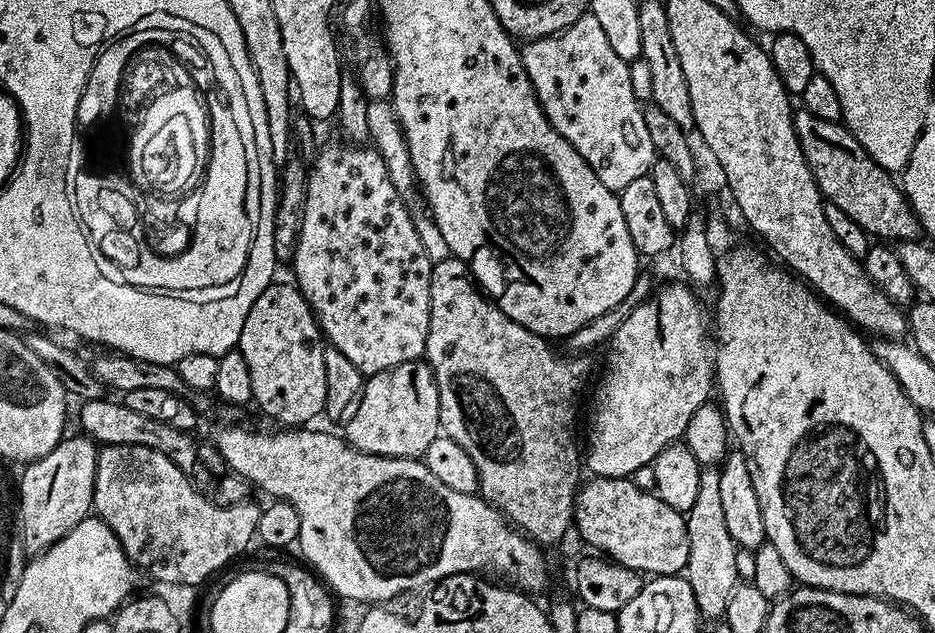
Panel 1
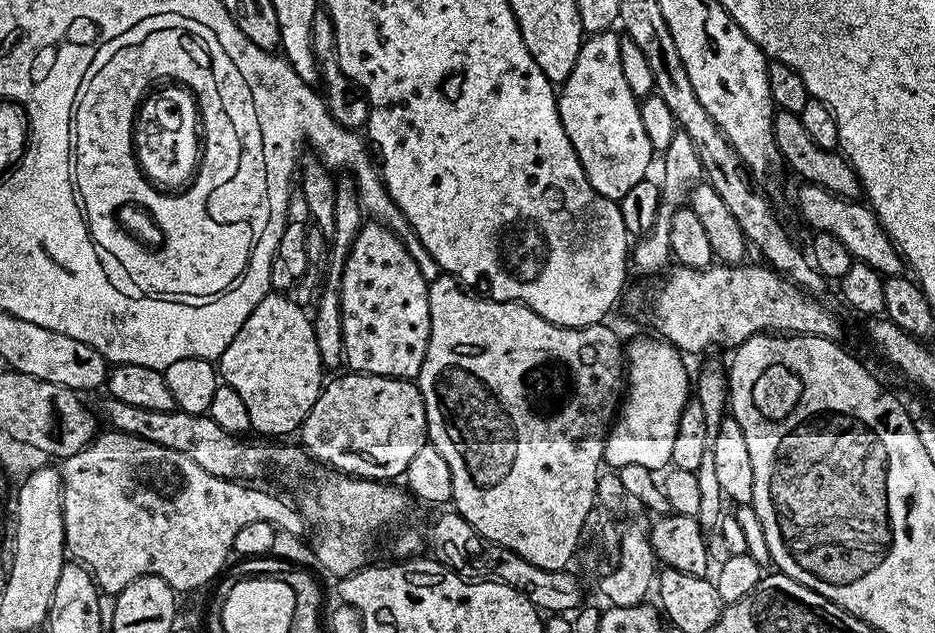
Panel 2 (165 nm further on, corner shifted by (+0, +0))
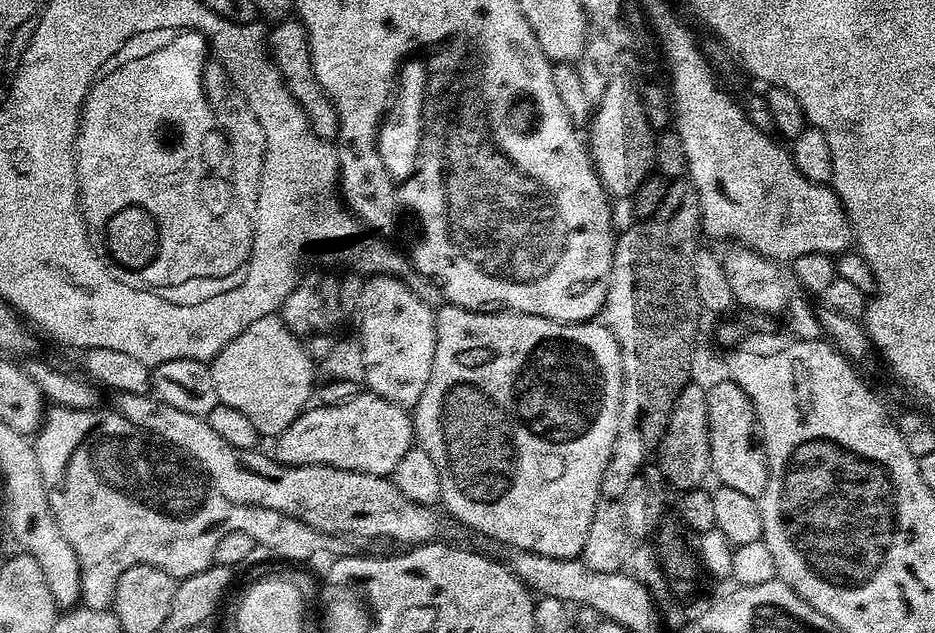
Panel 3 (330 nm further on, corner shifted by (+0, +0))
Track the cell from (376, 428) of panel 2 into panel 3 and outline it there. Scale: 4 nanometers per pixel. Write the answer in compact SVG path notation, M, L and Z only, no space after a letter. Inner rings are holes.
M360 390L340 404L320 404L301 412L282 435L275 437L274 444L274 458L280 464L325 464L391 477L398 462L402 462L402 454L414 446L414 420L409 409L373 392Z

